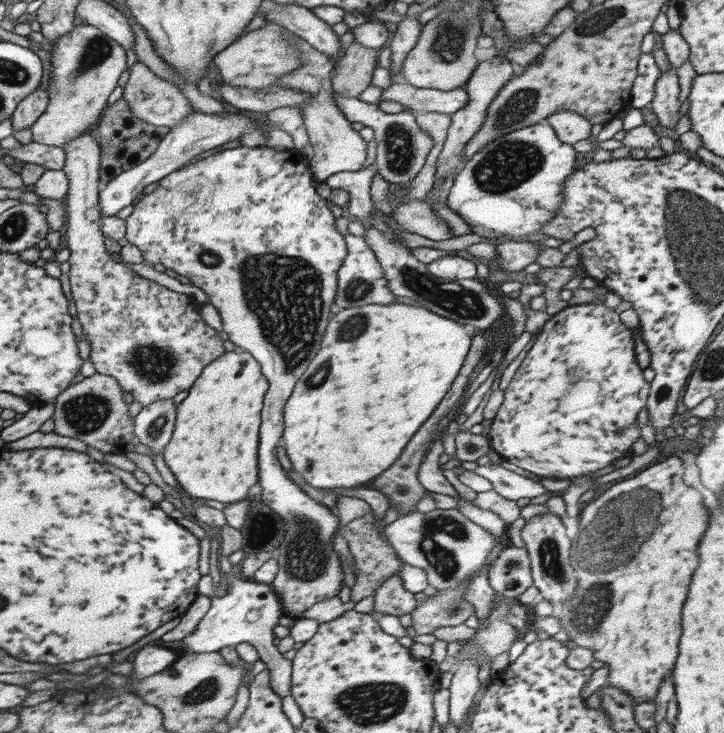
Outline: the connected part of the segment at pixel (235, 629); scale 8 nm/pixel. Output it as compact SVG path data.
M236 572L223 574L224 581L229 582L230 588L225 596L211 599L211 608L200 620L196 630L183 638L186 652L216 652L227 646L248 642L257 648L259 658L266 663L270 673L269 685L282 699L291 694L292 661L288 660L274 645L274 628L278 619L284 616L284 607L279 596L269 584L246 580Z

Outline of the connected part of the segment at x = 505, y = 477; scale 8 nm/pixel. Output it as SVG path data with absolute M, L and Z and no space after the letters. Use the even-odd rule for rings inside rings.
M489 448L487 454L492 462L491 466L478 466L476 472L478 476L484 476L486 480L493 484L494 492L498 492L500 496L507 498L508 500L516 501L519 498L534 498L541 494L548 492L538 481L532 481L524 476L519 476L505 470L502 467L502 463L505 461L499 454Z

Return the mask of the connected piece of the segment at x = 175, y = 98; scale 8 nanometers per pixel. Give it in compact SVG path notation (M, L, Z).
M137 61L130 68L130 78L123 90L123 99L127 102L130 112L140 120L153 126L168 126L172 129L182 124L184 119L193 113L195 108L182 94L180 88L171 82L156 76L145 64Z

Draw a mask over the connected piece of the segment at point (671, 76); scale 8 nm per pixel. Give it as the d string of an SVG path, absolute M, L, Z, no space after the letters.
M671 64L670 70L660 74L654 87L654 98L651 100L652 108L657 114L660 124L673 130L676 130L676 123L680 120L680 115L678 115L680 110L680 103L678 103L680 87L676 69Z

